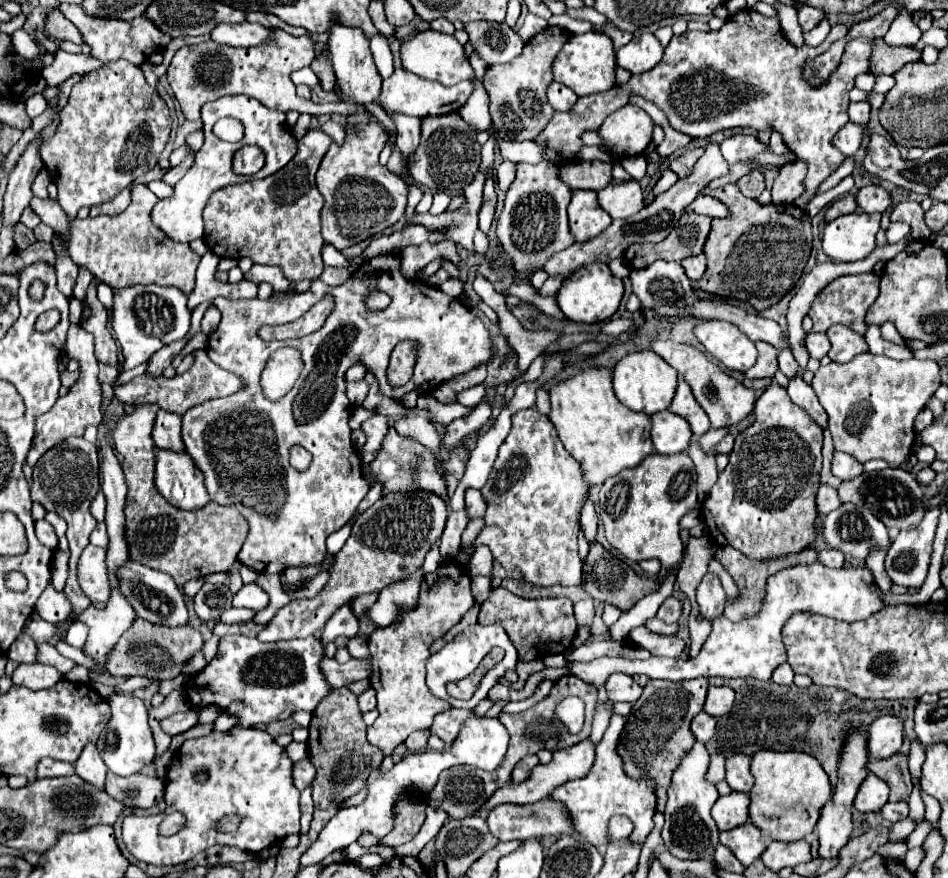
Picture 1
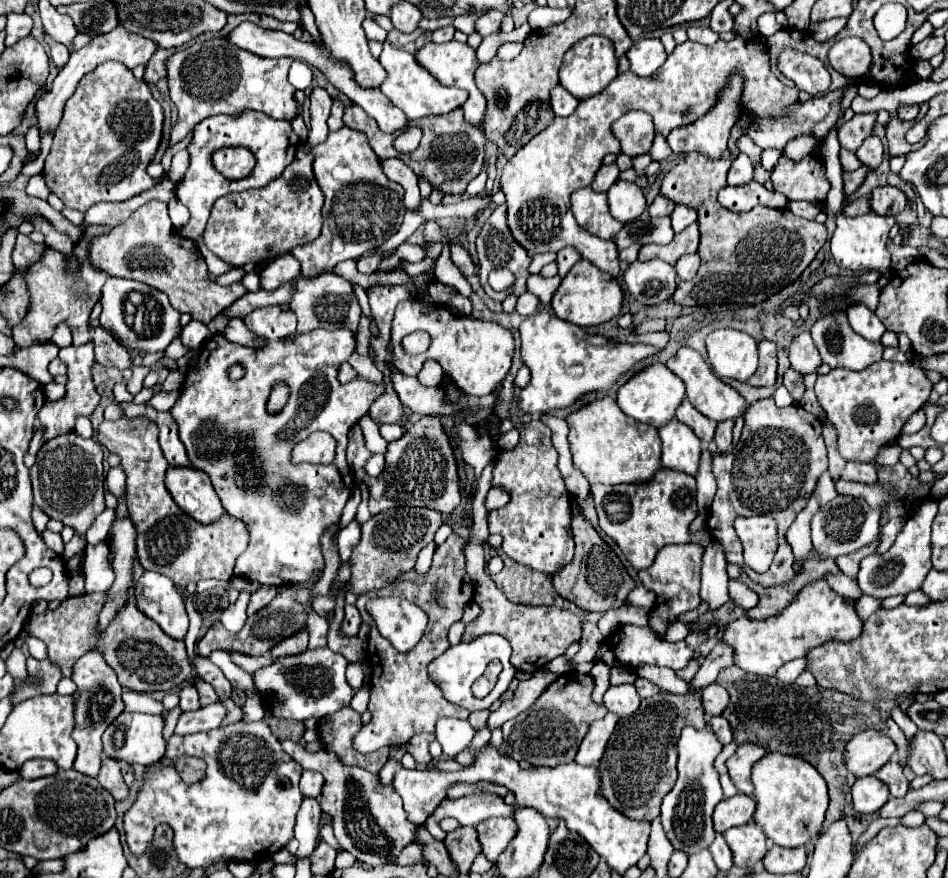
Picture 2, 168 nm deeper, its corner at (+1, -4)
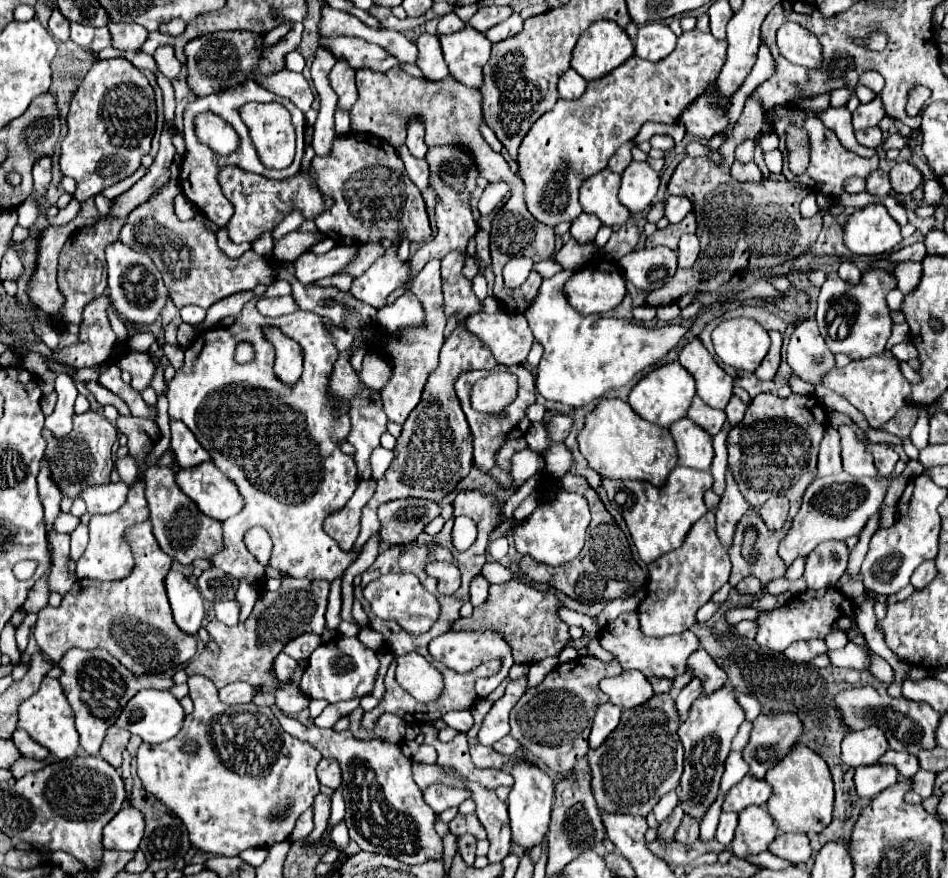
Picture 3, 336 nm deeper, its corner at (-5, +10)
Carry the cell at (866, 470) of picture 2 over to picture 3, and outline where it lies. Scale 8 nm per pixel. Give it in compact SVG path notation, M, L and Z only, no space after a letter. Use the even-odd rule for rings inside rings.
M875 443L875 445L869 445L869 451L871 455L875 457L875 467L879 469L881 475L891 475L897 461L899 461L899 455L895 449L891 449L889 445L883 445L883 443Z

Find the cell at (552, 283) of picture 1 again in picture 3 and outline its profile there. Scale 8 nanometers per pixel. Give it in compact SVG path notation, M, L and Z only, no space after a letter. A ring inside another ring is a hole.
M583 211L577 217L577 221L571 221L571 237L581 243L589 243L595 239L595 233L599 231L599 227L601 227L601 221L591 213Z

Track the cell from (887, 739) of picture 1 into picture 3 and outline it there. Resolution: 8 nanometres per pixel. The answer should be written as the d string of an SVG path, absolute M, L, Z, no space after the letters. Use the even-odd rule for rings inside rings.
M871 725L863 731L851 731L841 741L841 761L849 767L861 767L861 765L873 765L879 761L879 757L889 749L889 743L885 739L885 733Z

